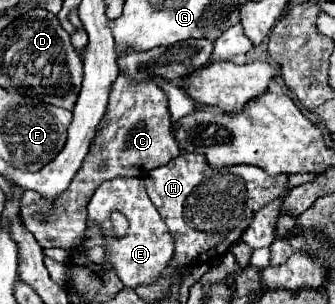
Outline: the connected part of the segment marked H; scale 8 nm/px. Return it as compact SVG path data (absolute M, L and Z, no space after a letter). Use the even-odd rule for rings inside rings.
M183 152L169 164L151 170L145 176L145 186L173 236L173 262L193 266L223 256L239 242L241 234L251 226L253 216L287 190L287 180L287 174L271 176L257 166L245 164L213 168L203 154Z

